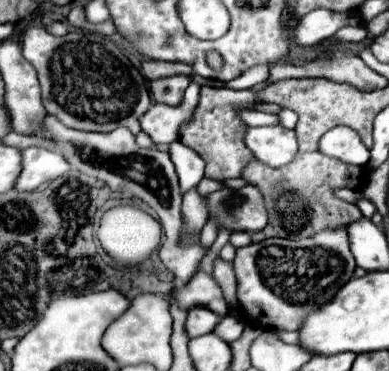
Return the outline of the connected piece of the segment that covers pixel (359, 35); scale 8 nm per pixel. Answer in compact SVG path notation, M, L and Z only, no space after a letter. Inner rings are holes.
M348 26L344 30L338 30L332 40L342 40L342 42L362 42L366 38L366 28L364 26Z

